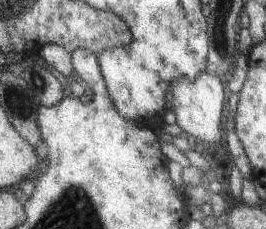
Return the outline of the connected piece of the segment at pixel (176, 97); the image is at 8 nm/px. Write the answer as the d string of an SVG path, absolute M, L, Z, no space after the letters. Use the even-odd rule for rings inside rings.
M204 71L195 80L180 78L171 85L172 110L175 123L193 139L201 139L206 144L207 152L211 153L222 135L220 135L220 119L222 119L222 83Z

